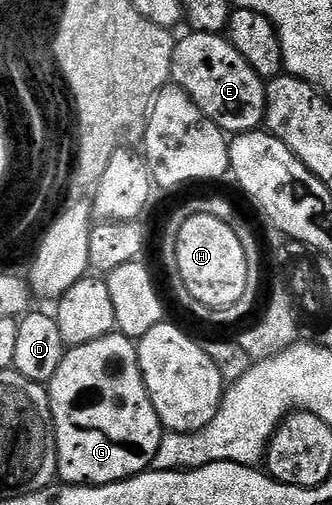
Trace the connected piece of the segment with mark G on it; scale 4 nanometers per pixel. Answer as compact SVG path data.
M113 333L102 337L98 341L90 341L90 345L67 348L62 357L62 365L58 365L58 373L54 373L54 377L46 386L50 397L52 424L56 434L56 474L65 484L78 487L105 487L108 483L121 483L124 479L132 479L136 475L143 475L145 471L151 468L154 457L160 448L160 440L164 438L166 432L161 427L158 413L154 413L154 405L146 393L146 385L142 381L142 369L136 352L136 343L133 340L127 339L122 334Z

